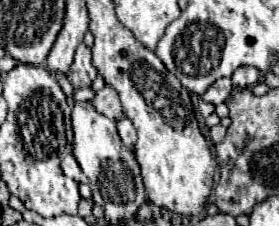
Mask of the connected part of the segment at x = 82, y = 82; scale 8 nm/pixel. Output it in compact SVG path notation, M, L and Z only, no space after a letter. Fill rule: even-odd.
M79 44L75 50L75 60L69 68L69 82L73 88L87 88L97 76L95 66L91 64L91 48L87 44Z

